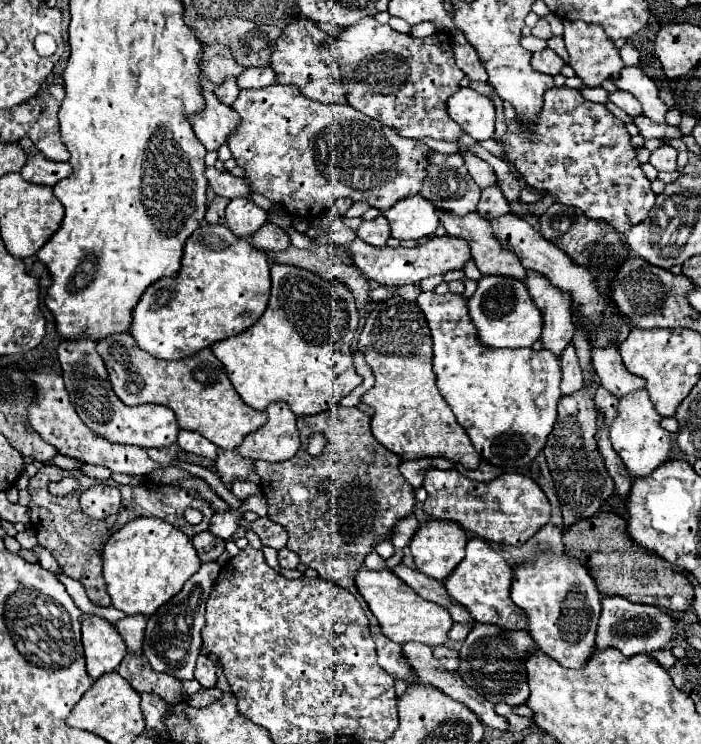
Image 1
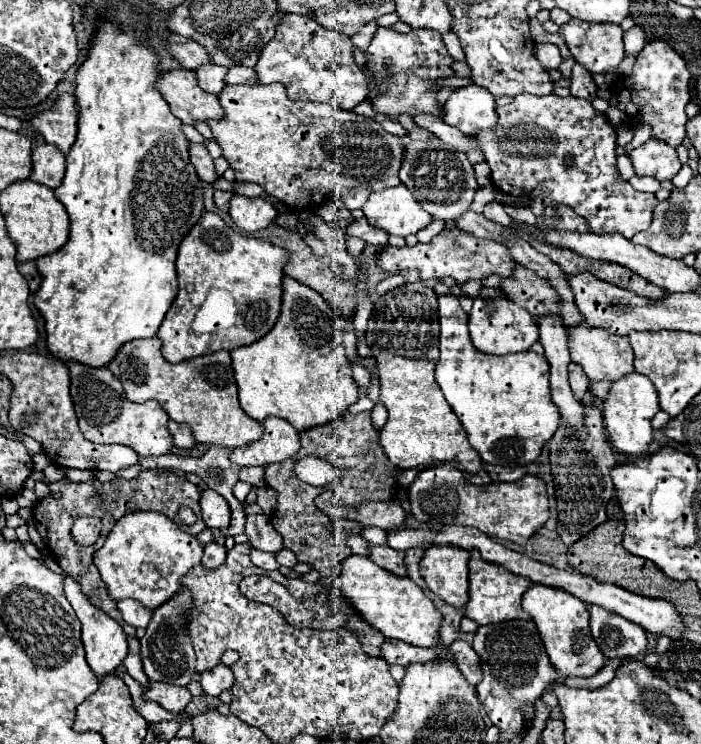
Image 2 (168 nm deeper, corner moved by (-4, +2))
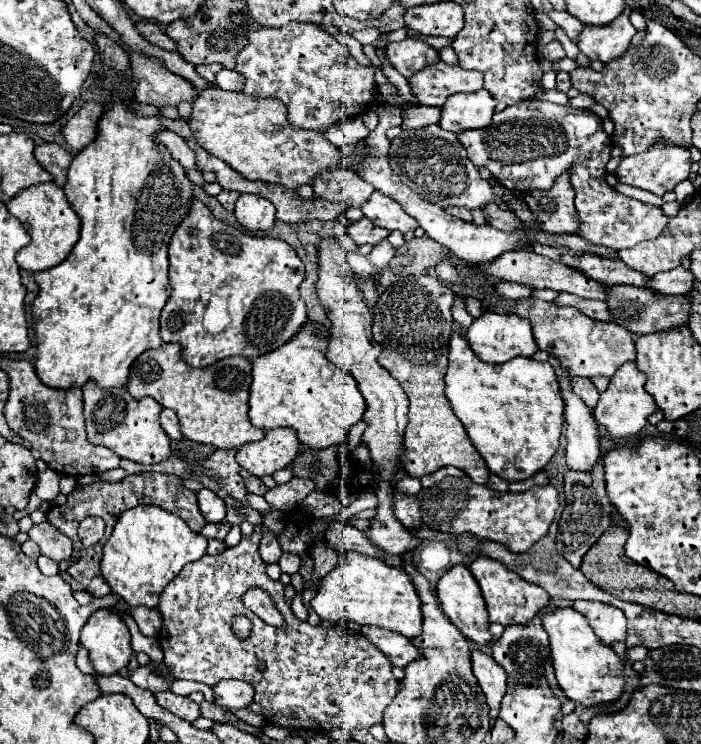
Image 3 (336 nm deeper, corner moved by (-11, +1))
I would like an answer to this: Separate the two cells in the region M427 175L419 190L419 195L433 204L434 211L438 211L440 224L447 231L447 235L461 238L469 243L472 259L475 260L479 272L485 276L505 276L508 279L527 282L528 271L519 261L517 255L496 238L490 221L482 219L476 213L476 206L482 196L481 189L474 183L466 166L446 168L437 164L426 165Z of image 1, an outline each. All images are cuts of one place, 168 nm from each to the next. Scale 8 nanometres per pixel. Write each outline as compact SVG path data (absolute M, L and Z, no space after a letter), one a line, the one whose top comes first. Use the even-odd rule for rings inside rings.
M429 162L426 171L418 194L433 204L434 211L449 212L455 216L476 212L482 191L466 166L446 168Z
M438 211L440 224L447 231L447 235L461 238L469 243L472 259L475 260L479 272L485 276L505 276L508 279L527 282L528 271L519 261L517 255L511 252L505 245L500 244L496 238L490 221L482 219L476 212L466 216L455 216L449 212Z

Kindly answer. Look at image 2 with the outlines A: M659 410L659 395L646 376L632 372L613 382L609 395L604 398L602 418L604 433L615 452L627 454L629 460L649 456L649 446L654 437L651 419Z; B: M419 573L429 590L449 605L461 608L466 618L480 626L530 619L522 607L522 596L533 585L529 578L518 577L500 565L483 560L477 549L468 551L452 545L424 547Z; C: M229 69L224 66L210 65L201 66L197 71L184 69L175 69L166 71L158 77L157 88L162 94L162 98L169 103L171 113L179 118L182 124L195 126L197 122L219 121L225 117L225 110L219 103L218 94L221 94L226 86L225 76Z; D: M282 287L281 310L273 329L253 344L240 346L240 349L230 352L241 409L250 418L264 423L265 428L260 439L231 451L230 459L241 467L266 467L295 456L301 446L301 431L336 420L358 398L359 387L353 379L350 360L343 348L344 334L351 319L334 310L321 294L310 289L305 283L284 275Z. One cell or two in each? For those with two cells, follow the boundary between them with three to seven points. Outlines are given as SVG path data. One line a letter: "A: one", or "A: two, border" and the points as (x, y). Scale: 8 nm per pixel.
A: one
B: two, border (470, 551), (467, 563), (467, 600), (461, 608)
C: two, border (196, 71), (197, 82), (206, 91), (212, 92), (217, 96)
D: two, border (264, 422), (269, 416), (282, 417), (299, 433)

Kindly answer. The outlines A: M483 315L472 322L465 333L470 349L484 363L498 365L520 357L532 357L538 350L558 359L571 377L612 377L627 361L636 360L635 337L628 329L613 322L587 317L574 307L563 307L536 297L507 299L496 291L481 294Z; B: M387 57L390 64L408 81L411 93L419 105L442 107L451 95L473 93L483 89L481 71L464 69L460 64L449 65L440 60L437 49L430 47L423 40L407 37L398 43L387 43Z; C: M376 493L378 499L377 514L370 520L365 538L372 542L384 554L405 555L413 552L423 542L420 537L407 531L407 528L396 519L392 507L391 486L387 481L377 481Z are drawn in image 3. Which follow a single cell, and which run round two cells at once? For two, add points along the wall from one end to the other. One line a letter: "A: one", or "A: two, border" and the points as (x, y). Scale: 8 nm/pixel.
A: two, border (483, 312), (498, 311), (525, 318), (531, 326), (535, 345), (539, 349)
B: two, border (440, 61), (433, 62), (418, 70), (407, 80)
C: one

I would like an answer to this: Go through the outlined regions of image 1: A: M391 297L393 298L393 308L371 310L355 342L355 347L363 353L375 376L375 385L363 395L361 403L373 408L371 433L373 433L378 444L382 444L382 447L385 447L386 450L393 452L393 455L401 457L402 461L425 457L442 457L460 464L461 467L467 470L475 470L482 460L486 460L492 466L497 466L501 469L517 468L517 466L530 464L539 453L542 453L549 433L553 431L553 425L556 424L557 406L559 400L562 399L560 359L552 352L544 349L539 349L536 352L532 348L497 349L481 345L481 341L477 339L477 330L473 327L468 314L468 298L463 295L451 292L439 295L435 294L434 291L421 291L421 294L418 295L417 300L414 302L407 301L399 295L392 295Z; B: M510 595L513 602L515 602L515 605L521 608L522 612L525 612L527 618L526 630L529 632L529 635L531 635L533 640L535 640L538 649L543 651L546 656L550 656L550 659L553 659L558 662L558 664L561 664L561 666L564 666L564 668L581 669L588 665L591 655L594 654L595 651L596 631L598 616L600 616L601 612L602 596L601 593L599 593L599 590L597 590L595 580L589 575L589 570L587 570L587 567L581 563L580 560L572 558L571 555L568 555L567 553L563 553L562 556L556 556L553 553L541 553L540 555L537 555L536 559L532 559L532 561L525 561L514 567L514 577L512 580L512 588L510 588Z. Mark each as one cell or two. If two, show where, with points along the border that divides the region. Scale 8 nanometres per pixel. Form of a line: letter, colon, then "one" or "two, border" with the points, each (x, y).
A: two, border (416, 301), (430, 332), (433, 352), (431, 368), (436, 387), (482, 459)
B: one

